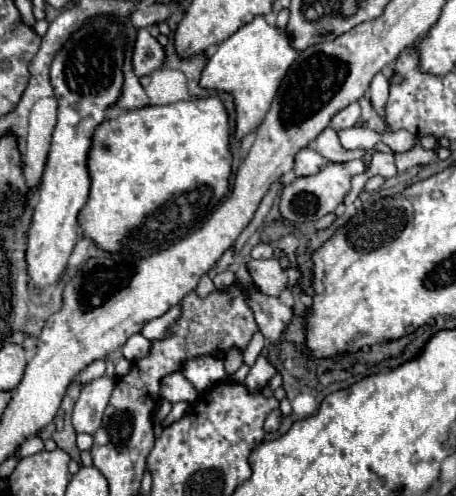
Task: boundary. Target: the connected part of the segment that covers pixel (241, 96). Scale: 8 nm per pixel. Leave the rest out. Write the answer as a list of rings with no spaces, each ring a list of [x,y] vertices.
[[[254,17],[254,21],[246,23],[218,45],[200,75],[200,87],[226,91],[232,95],[236,105],[236,139],[244,139],[264,121],[284,73],[296,57],[298,51],[290,47],[288,35],[268,25],[264,17]]]

